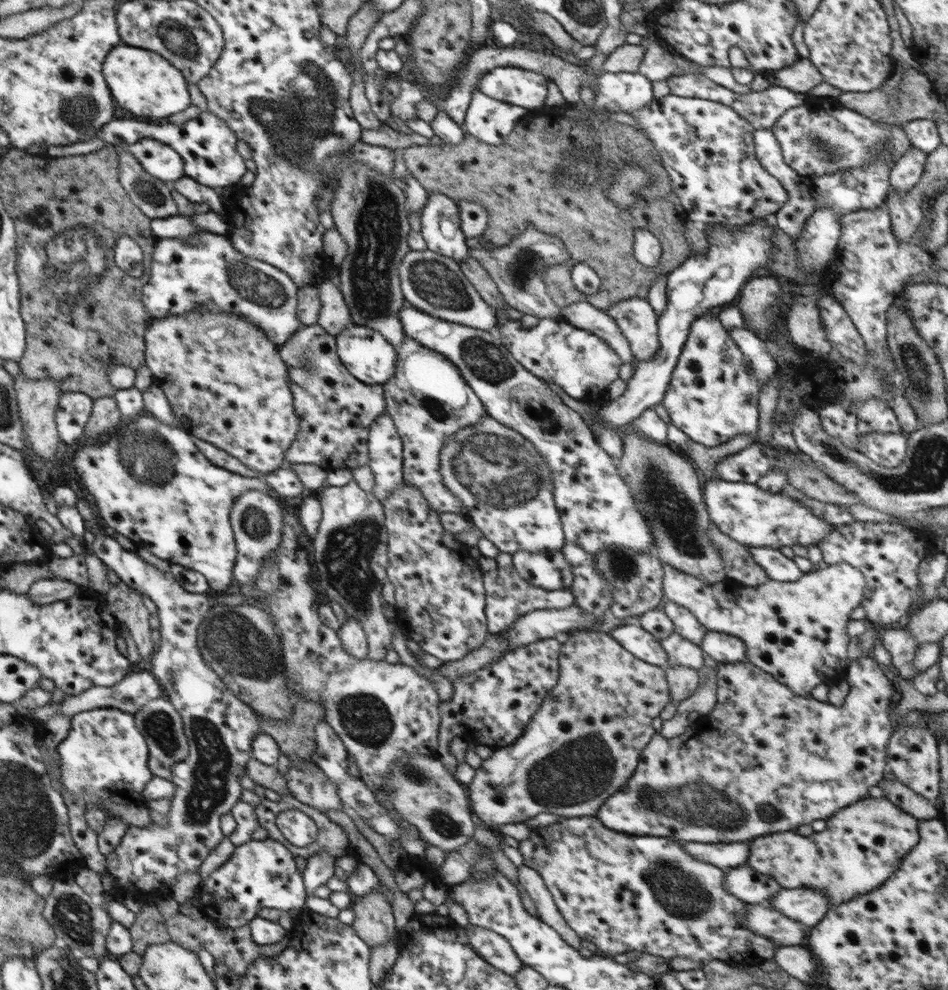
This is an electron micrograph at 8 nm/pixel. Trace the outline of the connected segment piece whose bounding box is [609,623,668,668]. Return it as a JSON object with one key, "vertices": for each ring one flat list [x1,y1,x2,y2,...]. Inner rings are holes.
{"vertices":[[624,624,614,628,609,634,618,644,640,660,659,667,667,666,668,656,661,642,656,640,651,633,643,630,639,624]]}

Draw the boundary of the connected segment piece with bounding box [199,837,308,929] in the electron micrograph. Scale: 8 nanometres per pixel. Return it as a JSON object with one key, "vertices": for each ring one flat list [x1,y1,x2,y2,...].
{"vertices":[[267,837,265,840,250,839,244,844,236,846,232,850,230,858,218,867,216,871,208,875,208,879,204,879,201,882,201,892,199,893,202,898,208,892,208,894,214,894,218,898,232,898,238,902,240,906,240,918,234,922,234,920,217,920,214,923,220,928,240,928,241,926,248,925,248,922,252,922,252,918,256,919,256,912,260,908,276,908,280,911,294,911,295,909,305,908,305,902,307,899,307,892,303,882,303,876,298,873,296,869,295,856,292,855,289,848,286,845,278,842,277,840]]}

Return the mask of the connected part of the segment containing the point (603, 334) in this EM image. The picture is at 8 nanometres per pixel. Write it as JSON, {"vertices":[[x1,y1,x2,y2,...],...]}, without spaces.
{"vertices":[[580,302,561,309,560,318,576,328,594,333,605,340,606,344,609,344,610,348,613,348,622,358,623,363,635,363,635,356,628,339,620,332,620,328,616,326,616,322,610,318,607,311,598,310,596,306]]}

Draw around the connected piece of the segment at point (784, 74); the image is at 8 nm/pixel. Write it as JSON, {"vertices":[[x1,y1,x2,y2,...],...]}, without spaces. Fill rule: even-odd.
{"vertices":[[806,58,800,59,794,62,794,64,791,66,778,69,777,71,768,71,756,74,763,74,764,77,769,80,772,86,786,88,791,92,804,93,807,96,810,90,823,82,822,74,818,72,818,68,814,67,812,62,809,62,809,60]]}

